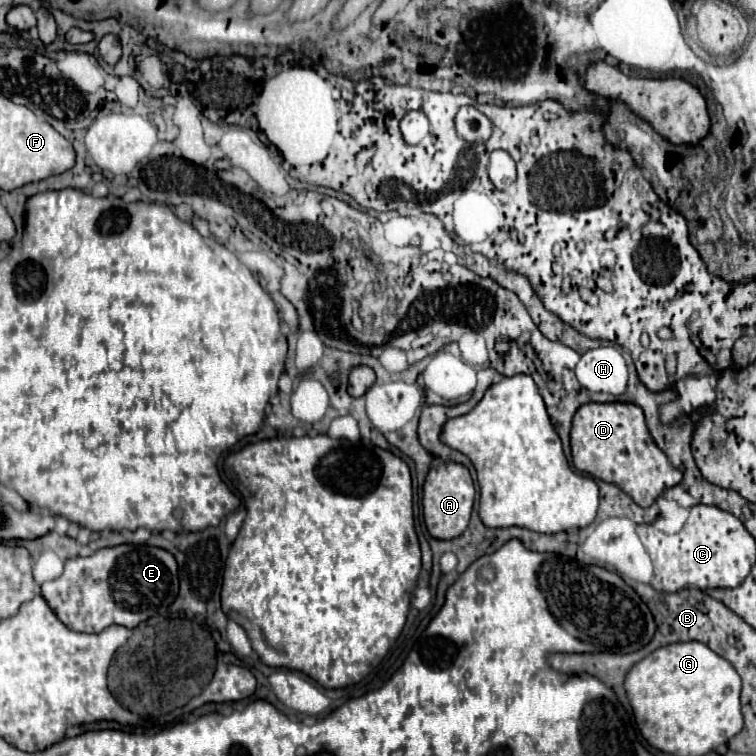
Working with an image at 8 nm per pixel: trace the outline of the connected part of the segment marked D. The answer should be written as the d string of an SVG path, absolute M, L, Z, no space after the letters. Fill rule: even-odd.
M586 403L572 421L572 461L574 467L596 479L616 483L640 507L650 507L664 489L680 483L680 471L668 461L648 433L644 413L634 403Z

